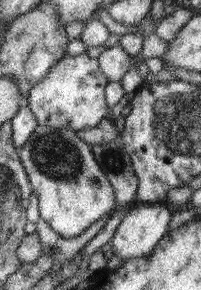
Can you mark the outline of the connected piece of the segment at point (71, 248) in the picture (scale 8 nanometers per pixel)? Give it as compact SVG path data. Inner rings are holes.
M109 213L104 214L91 226L88 226L79 236L73 238L65 238L57 234L48 222L40 218L36 222L36 233L39 235L43 253L49 255L55 263L60 262L63 264L67 260L73 259L75 254L82 250L85 244L95 238L95 235L105 226L110 216L111 214Z

